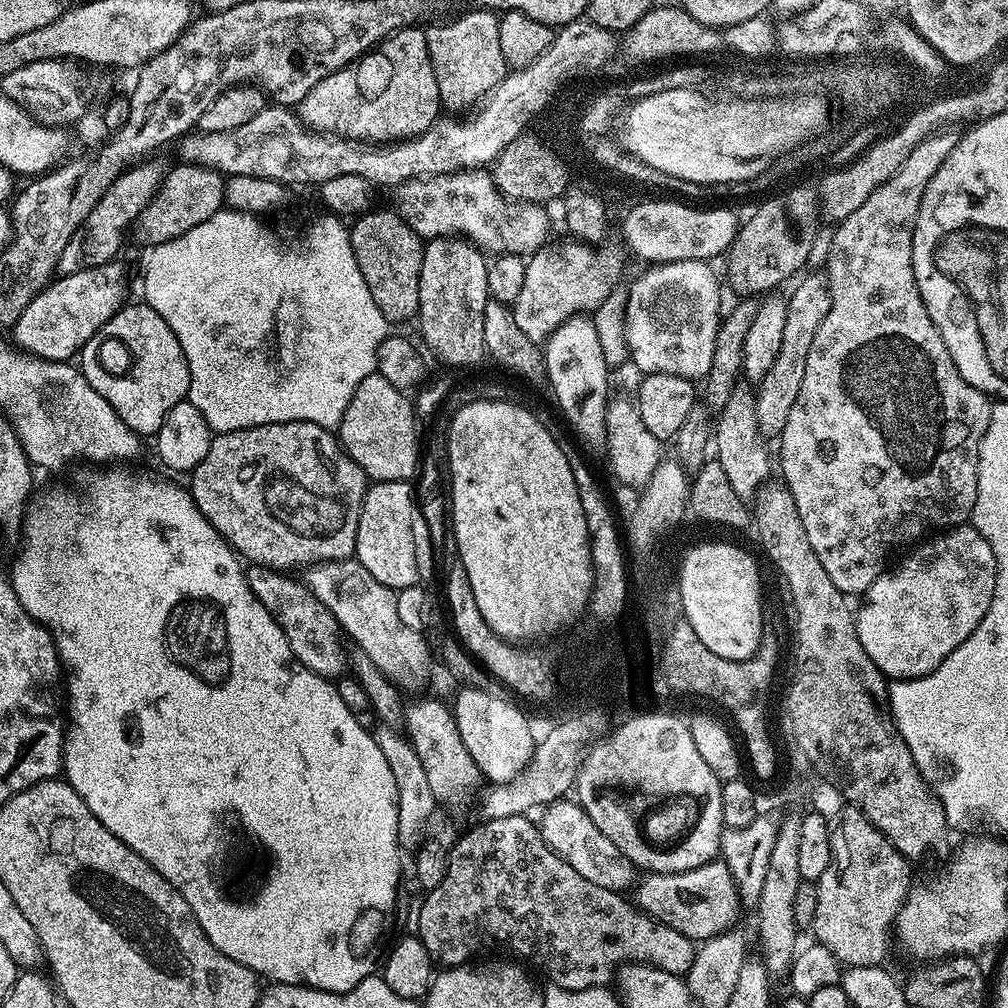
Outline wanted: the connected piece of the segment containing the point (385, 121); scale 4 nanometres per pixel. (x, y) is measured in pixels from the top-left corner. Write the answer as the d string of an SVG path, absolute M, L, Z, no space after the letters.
M406 26L381 40L372 51L339 68L325 80L318 81L298 105L298 115L311 131L378 145L420 136L431 124L436 123L441 112L438 84L427 50L427 34L420 26Z

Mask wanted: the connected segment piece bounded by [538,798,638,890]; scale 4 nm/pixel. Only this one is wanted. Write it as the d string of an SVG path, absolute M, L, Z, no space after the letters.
M575 799L555 800L543 809L542 815L544 817L538 820L538 827L544 835L544 843L549 844L563 860L570 862L570 866L574 866L574 870L578 870L586 882L613 890L628 890L624 888L631 889L637 883L636 865L626 858L626 854L622 854L622 850L618 850L618 846L614 846L614 842L610 842L610 838L606 838L606 834L602 834L602 830L598 830L598 826L594 826Z

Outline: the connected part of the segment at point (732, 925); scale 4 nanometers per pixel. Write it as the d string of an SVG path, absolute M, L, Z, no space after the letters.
M720 858L712 860L706 866L698 866L698 870L645 875L635 892L635 903L644 913L666 926L674 926L678 934L686 934L686 938L697 942L733 931L737 927L736 919L742 908L741 890L732 872Z

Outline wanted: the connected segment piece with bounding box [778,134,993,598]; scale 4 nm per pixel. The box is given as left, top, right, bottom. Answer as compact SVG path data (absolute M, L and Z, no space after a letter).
M952 134L926 138L926 142L920 143L914 149L914 154L910 154L910 158L902 162L900 169L886 183L875 188L866 198L866 202L862 202L862 206L854 210L854 214L835 225L836 233L832 236L832 249L828 252L826 269L828 293L832 299L830 310L818 326L818 334L814 334L810 354L806 354L806 374L802 374L802 390L798 390L798 398L794 398L794 406L790 406L790 418L786 418L786 426L778 437L780 468L784 471L782 480L794 494L802 526L806 526L806 538L810 538L810 546L814 546L818 562L822 562L826 574L830 574L830 582L834 582L834 586L838 586L838 590L842 590L849 598L867 593L868 587L889 567L888 559L891 558L892 552L915 545L933 530L947 530L958 524L969 523L978 494L980 443L986 434L986 426L990 426L993 401L974 386L970 386L966 378L962 378L958 366L954 366L954 358L950 358L950 350L946 350L946 342L942 342L942 334L934 326L922 302L922 294L918 290L912 265L912 228L918 218L920 199L930 178L934 178L938 166L942 166L950 150L954 150L956 142L957 137Z

